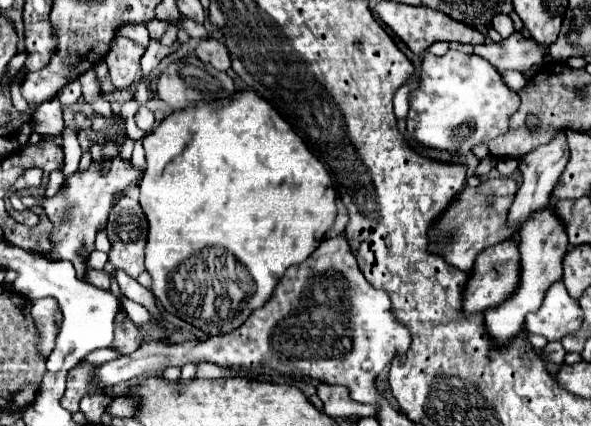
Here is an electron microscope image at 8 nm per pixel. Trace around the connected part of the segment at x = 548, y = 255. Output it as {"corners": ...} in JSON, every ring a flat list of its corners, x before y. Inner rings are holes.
{"corners":[[552,207,546,209,546,213,538,213,538,217,530,219,530,225,522,229,522,237,518,241,520,249,520,281,518,287,514,289,512,297,502,301,498,307,490,307,482,311,484,315,484,327,486,335,496,347,506,347,520,331,524,325,524,317,528,311,536,311,542,305,544,293,548,287,562,277,562,259,568,251,568,237,564,233,562,223,554,215]]}

